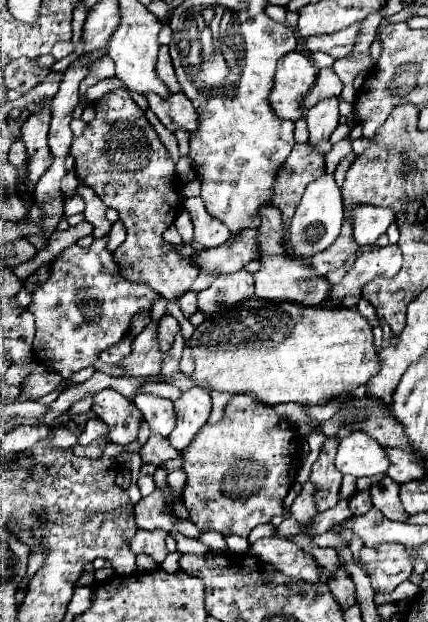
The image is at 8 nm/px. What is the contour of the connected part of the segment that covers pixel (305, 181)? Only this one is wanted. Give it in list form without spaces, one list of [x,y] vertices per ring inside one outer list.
[[[296,144],[278,170],[272,204],[282,210],[282,220],[288,224],[304,188],[324,174],[324,154],[314,154],[310,144]]]

